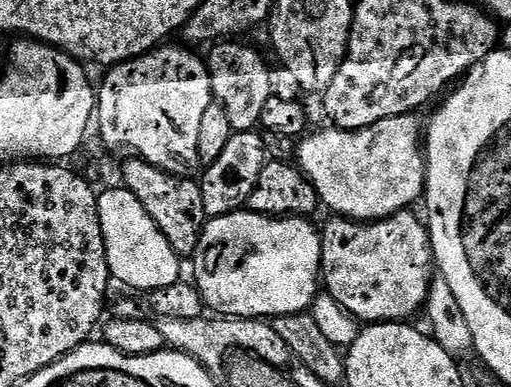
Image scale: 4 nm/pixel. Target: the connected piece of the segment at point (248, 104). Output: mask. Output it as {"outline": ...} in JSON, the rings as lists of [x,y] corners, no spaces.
{"outline":[[[227,38],[215,43],[210,52],[210,56],[205,57],[206,68],[210,71],[210,85],[214,91],[213,99],[228,113],[228,122],[232,122],[235,132],[255,131],[262,123],[264,106],[270,96],[275,95],[274,80],[270,77],[270,68],[266,65],[266,60],[250,44],[238,44],[237,39]]]}

